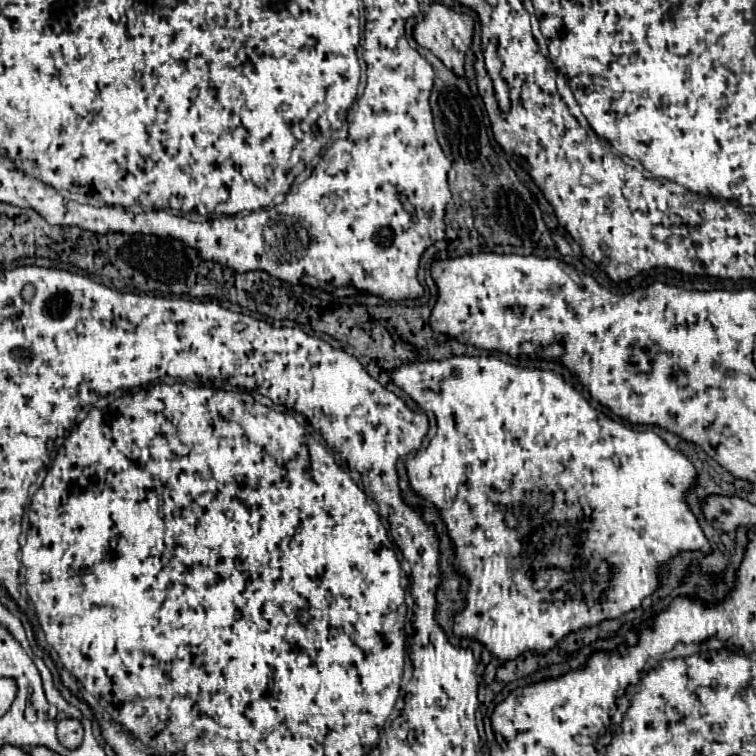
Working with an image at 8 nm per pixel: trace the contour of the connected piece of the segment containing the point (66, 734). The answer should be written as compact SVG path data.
M62 719L58 721L58 739L64 747L76 749L82 743L84 727L78 719Z

